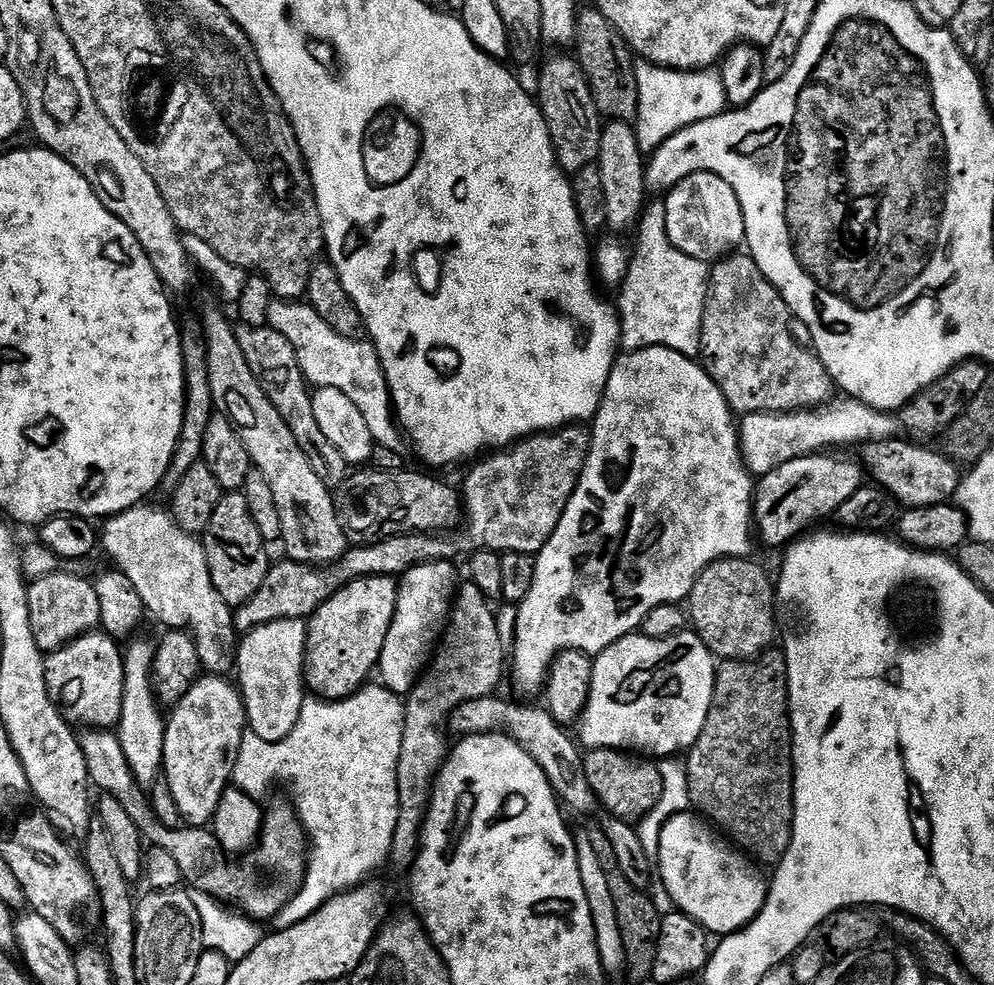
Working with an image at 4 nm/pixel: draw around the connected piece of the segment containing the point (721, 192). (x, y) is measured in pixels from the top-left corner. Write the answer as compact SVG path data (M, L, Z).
M692 172L667 193L666 234L670 242L690 258L715 262L735 253L745 243L744 215L738 194L713 172Z

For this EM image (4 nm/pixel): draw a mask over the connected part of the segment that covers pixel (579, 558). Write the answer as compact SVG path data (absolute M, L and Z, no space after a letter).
M655 347L639 349L637 352L624 352L617 355L606 382L604 397L600 408L590 424L592 445L586 458L586 466L580 475L578 486L546 546L535 557L536 569L530 594L515 609L516 641L510 644L510 680L524 692L539 693L548 682L548 671L559 652L586 652L599 654L616 644L623 636L633 635L643 625L646 614L659 604L680 604L687 601L694 582L700 572L706 570L715 560L725 558L748 558L754 544L754 525L752 522L752 497L754 477L744 465L740 453L740 430L732 407L726 402L722 390L710 378L703 363L691 356L683 356L672 349Z

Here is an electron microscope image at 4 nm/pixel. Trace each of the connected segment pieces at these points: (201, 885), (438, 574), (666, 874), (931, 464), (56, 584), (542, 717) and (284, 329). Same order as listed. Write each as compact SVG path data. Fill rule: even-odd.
M90 728L81 731L78 737L82 754L85 756L86 770L88 771L91 787L93 789L101 788L99 791L105 796L118 798L118 802L122 802L126 814L130 814L130 818L134 818L141 837L149 845L166 850L171 854L174 857L174 862L178 862L178 870L181 877L187 883L189 880L189 885L193 889L205 892L213 900L223 902L225 905L239 910L243 915L256 922L262 922L262 920L271 921L284 909L286 902L292 899L292 896L296 893L296 889L304 881L304 871L308 868L308 838L304 834L304 828L300 825L300 817L297 816L295 807L285 803L286 805L280 804L277 808L270 809L269 812L267 809L266 815L262 820L259 841L251 849L250 855L244 858L249 858L249 860L244 860L241 864L231 864L228 861L231 859L225 855L220 843L217 842L215 836L212 835L207 827L190 828L180 826L177 828L167 828L155 817L145 789L141 788L132 777L132 771L126 762L125 755L122 754L122 742L115 731L105 730L103 728Z
M432 560L429 564L414 566L399 577L394 618L382 646L378 665L378 676L381 676L383 687L389 688L397 696L404 698L416 687L425 668L428 667L444 635L448 614L456 595L455 563L446 560Z
M688 810L670 817L662 825L656 864L658 880L664 883L669 898L676 903L673 905L700 923L705 932L717 932L720 938L745 928L762 910L768 897L768 884L766 876L759 872L761 869L727 839L717 835L711 823Z
M893 438L865 443L863 467L867 475L872 476L877 485L887 490L897 505L905 509L934 506L935 504L949 503L955 497L956 488L962 479L961 469L943 451L932 449L920 442L911 439Z
M57 570L40 580L28 584L30 626L33 628L34 641L45 654L56 652L79 636L100 628L98 596L94 594L91 579L71 576L68 572Z
M496 694L483 696L458 706L446 721L447 731L460 732L456 734L464 736L502 732L505 736L512 737L526 749L530 758L534 758L534 762L538 762L538 766L542 766L546 778L552 783L552 788L565 809L573 808L576 812L597 811L598 801L586 782L581 749L573 737L573 741L568 737L569 729L557 722L548 713L547 707L535 708L532 704L510 704L506 700L499 700L498 697Z
M274 300L270 306L267 325L291 342L298 358L299 369L311 387L339 389L346 398L350 398L354 406L358 406L377 447L382 446L396 452L404 446L388 383L385 382L384 367L381 366L376 347L371 341L342 338L306 302Z

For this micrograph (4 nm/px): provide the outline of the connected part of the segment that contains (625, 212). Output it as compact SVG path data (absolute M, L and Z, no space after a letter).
M613 120L604 124L600 143L598 167L602 174L602 190L606 190L606 218L608 228L613 233L624 234L627 228L639 225L646 207L644 192L649 191L646 175L646 156L640 151L635 127L623 120Z

